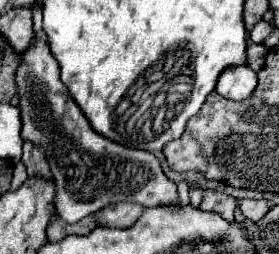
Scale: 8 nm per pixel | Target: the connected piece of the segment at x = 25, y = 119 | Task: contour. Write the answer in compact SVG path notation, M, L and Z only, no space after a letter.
M34 38L34 44L24 52L18 68L18 94L22 98L22 136L46 148L50 172L56 182L56 212L62 220L74 224L116 202L134 202L142 206L178 202L176 184L162 172L152 152L106 140L90 126L68 88L62 84L60 64L42 38Z

